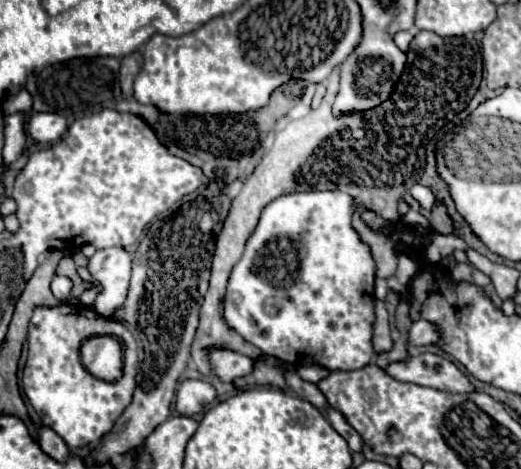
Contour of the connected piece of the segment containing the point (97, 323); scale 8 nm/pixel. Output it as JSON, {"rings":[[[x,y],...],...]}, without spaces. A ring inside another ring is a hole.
{"rings":[[[62,304],[62,306],[56,306],[56,308],[36,308],[34,310],[34,316],[30,320],[30,330],[28,330],[28,362],[26,362],[24,376],[22,376],[24,394],[28,396],[30,402],[40,402],[42,410],[46,410],[42,414],[44,424],[50,426],[52,430],[56,430],[70,448],[80,448],[80,446],[88,446],[92,442],[100,442],[102,436],[106,436],[112,430],[118,416],[132,402],[132,394],[134,394],[134,388],[136,388],[134,378],[138,374],[136,366],[138,366],[136,340],[126,330],[126,326],[122,326],[120,322],[116,322],[112,318],[104,318],[90,308],[70,306],[70,304]],[[92,336],[116,336],[124,342],[124,374],[118,382],[98,380],[82,366],[80,346],[86,338],[92,338]]]}

